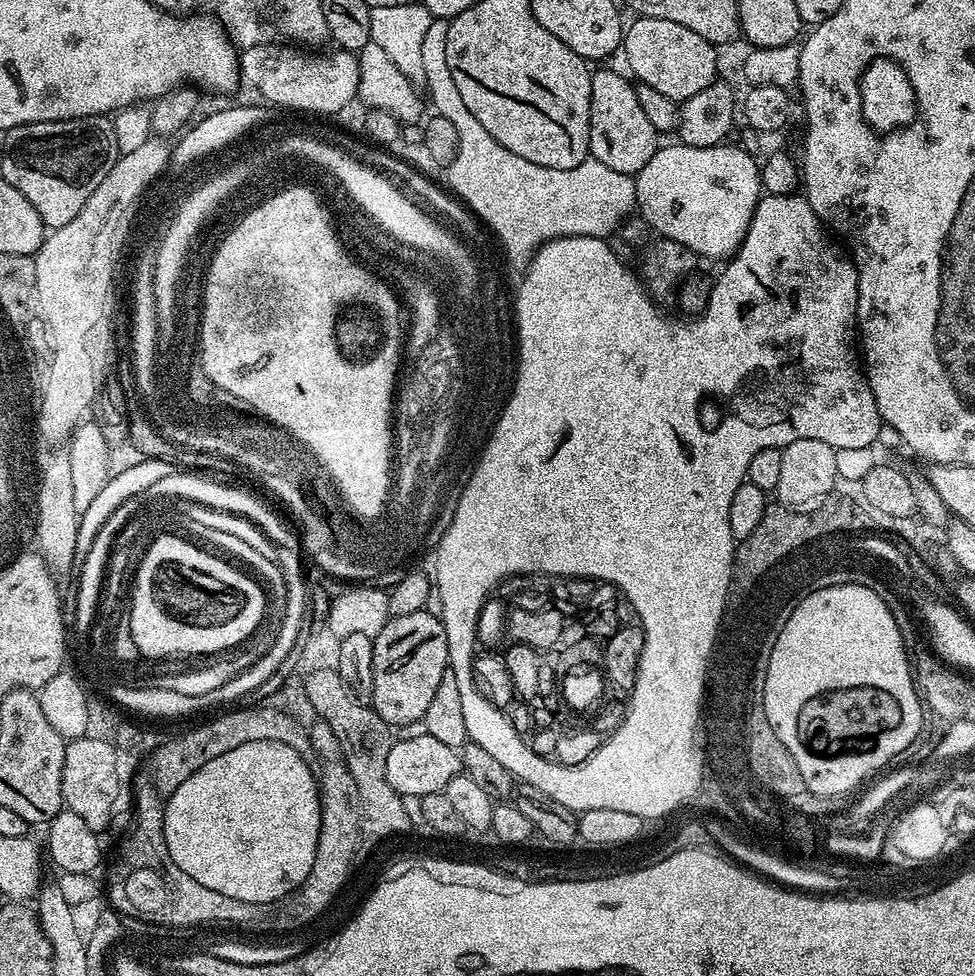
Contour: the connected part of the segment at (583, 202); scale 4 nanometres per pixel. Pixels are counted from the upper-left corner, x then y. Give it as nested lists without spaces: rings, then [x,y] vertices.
[[[444,18],[433,19],[432,25],[426,33],[426,38],[423,39],[422,45],[422,65],[426,72],[425,89],[426,96],[432,99],[435,115],[442,118],[450,118],[450,122],[454,122],[454,130],[458,130],[458,154],[454,158],[454,162],[447,165],[446,172],[448,172],[448,184],[447,187],[451,189],[453,193],[469,209],[476,214],[480,220],[490,229],[491,235],[497,236],[500,239],[500,244],[504,247],[503,255],[505,257],[514,258],[514,262],[521,263],[525,261],[525,257],[532,250],[533,245],[538,244],[540,240],[548,243],[549,240],[557,240],[563,236],[599,236],[601,238],[611,237],[611,232],[614,233],[621,227],[622,224],[629,217],[633,215],[636,208],[636,181],[631,176],[626,174],[618,174],[618,170],[610,170],[610,166],[602,166],[602,162],[593,160],[591,158],[584,160],[577,168],[571,168],[570,170],[550,170],[546,166],[538,166],[534,162],[526,162],[526,158],[518,158],[518,154],[510,154],[510,150],[506,150],[506,146],[502,146],[498,142],[494,142],[494,138],[490,138],[490,134],[486,134],[486,130],[482,126],[482,122],[478,122],[470,114],[470,110],[466,110],[466,102],[462,102],[462,94],[458,94],[458,85],[454,82],[454,77],[450,74],[450,66],[446,63],[446,34],[448,33],[448,20]]]

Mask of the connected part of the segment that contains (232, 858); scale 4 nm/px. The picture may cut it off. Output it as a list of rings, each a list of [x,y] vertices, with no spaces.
[[[248,744],[247,750],[227,749],[226,754],[218,754],[218,758],[211,759],[167,797],[164,806],[166,846],[170,850],[170,858],[174,858],[179,869],[190,874],[190,878],[194,878],[194,882],[202,882],[202,886],[206,886],[207,889],[218,890],[222,894],[230,895],[230,897],[241,896],[243,900],[271,898],[271,896],[279,894],[281,890],[294,887],[296,880],[306,882],[307,875],[310,874],[319,838],[319,812],[314,809],[316,803],[312,800],[304,800],[304,780],[300,776],[296,776],[296,762],[288,760],[288,752],[280,750],[279,745]]]

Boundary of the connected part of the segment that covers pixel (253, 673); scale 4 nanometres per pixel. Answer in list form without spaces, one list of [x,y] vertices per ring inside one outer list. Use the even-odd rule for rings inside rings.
[[[285,611],[283,613],[284,621],[282,622],[282,630],[278,634],[278,642],[268,644],[266,650],[268,653],[265,656],[260,656],[245,672],[241,672],[238,679],[226,686],[222,686],[219,691],[211,691],[210,694],[200,695],[198,698],[191,697],[188,694],[175,693],[174,690],[162,690],[161,687],[155,684],[149,686],[140,686],[131,684],[127,690],[120,694],[122,702],[125,702],[129,708],[144,716],[162,716],[170,718],[172,716],[186,716],[192,712],[210,707],[212,704],[219,702],[220,698],[224,700],[232,700],[235,696],[244,696],[251,688],[256,688],[259,684],[264,684],[276,672],[276,667],[283,662],[288,656],[288,651],[297,647],[298,641],[301,639],[302,631],[300,627],[304,624],[304,616],[300,612],[292,613]]]

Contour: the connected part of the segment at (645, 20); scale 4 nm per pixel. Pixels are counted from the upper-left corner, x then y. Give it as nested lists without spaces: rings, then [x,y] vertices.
[[[636,16],[633,21],[633,24],[629,23],[624,29],[622,53],[624,52],[625,58],[628,59],[629,69],[627,68],[627,71],[639,83],[650,86],[650,90],[658,90],[658,94],[666,94],[666,98],[677,102],[694,98],[694,94],[706,90],[706,86],[717,83],[717,45],[702,38],[702,34],[694,34],[694,30],[686,30],[686,26],[678,26],[678,22],[666,22],[662,18],[654,18],[653,16]]]

